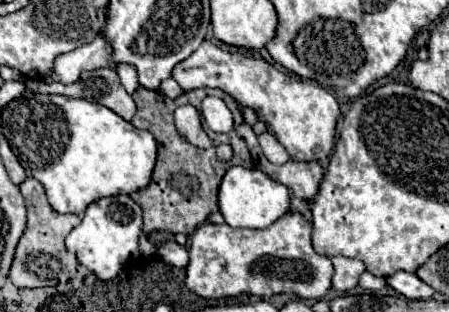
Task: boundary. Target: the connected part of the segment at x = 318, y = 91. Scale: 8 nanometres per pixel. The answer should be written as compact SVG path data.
M204 40L202 46L190 54L190 58L186 58L186 62L180 62L178 66L174 66L174 74L172 78L188 92L188 90L196 90L196 88L220 88L226 94L230 94L240 106L250 106L256 110L256 114L266 122L268 132L276 136L276 140L286 148L286 152L290 154L292 160L326 160L334 148L334 138L336 138L336 122L340 116L340 106L336 102L336 98L322 86L314 84L314 82L304 82L298 78L292 78L280 70L276 70L272 64L268 64L262 58L252 58L252 56L244 56L240 52L228 52L222 50L220 46Z

